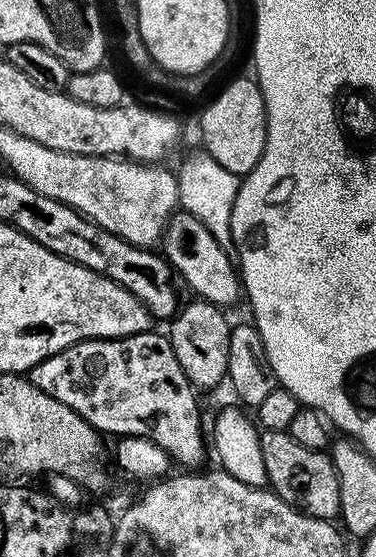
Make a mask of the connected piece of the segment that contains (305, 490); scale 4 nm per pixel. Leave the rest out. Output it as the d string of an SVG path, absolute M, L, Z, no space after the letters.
M260 430L259 435L262 461L268 477L267 485L280 495L283 502L289 502L311 518L335 519L340 513L340 500L338 476L334 472L331 457L322 450L302 448L302 444L291 438L286 430Z

